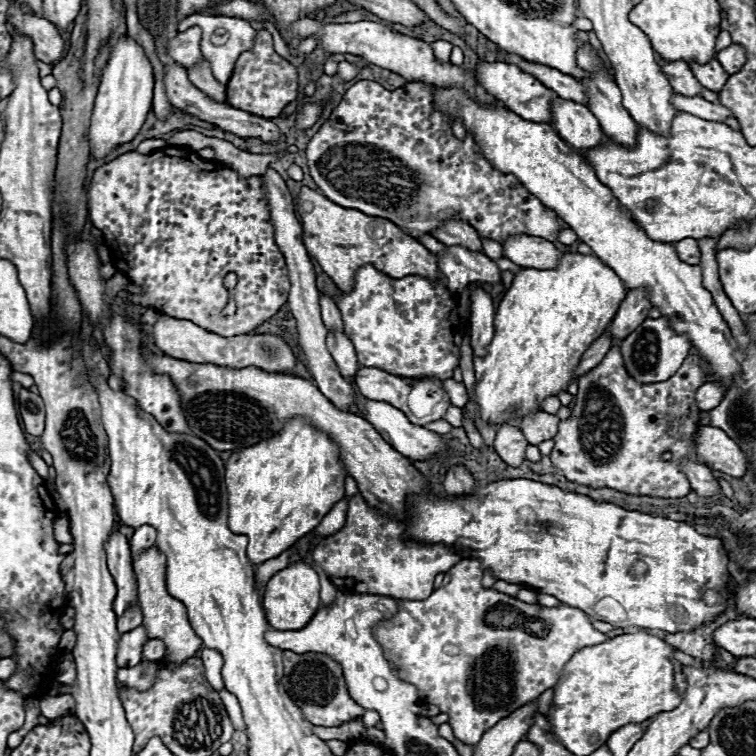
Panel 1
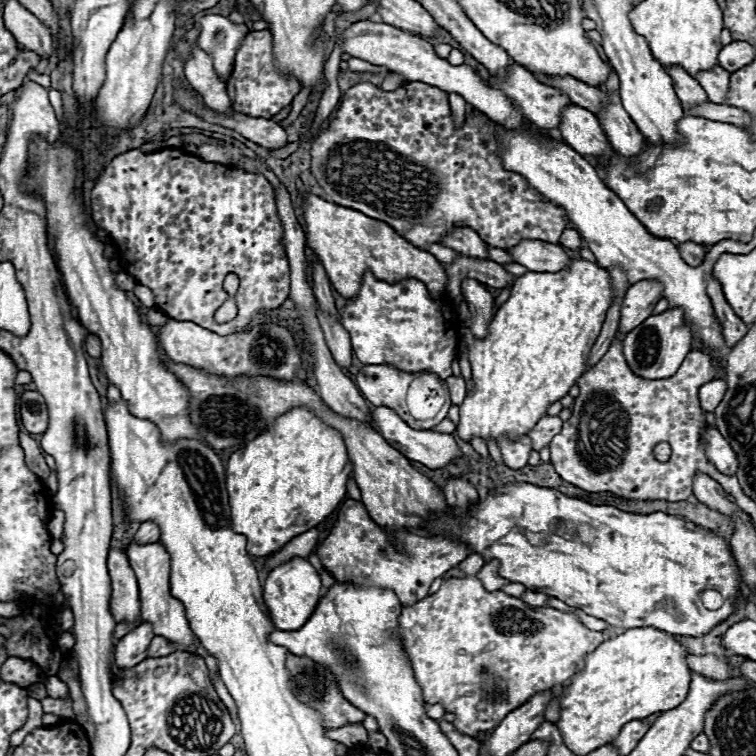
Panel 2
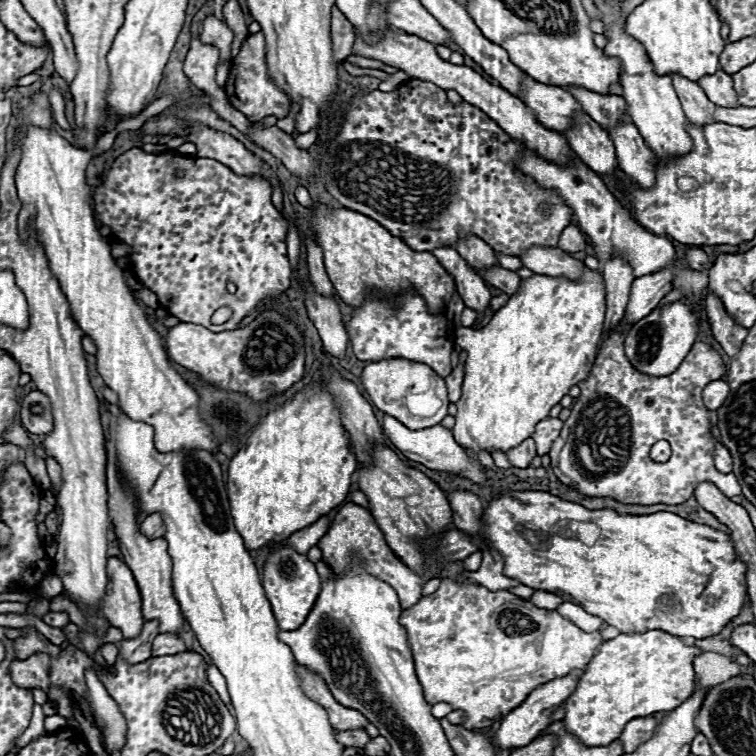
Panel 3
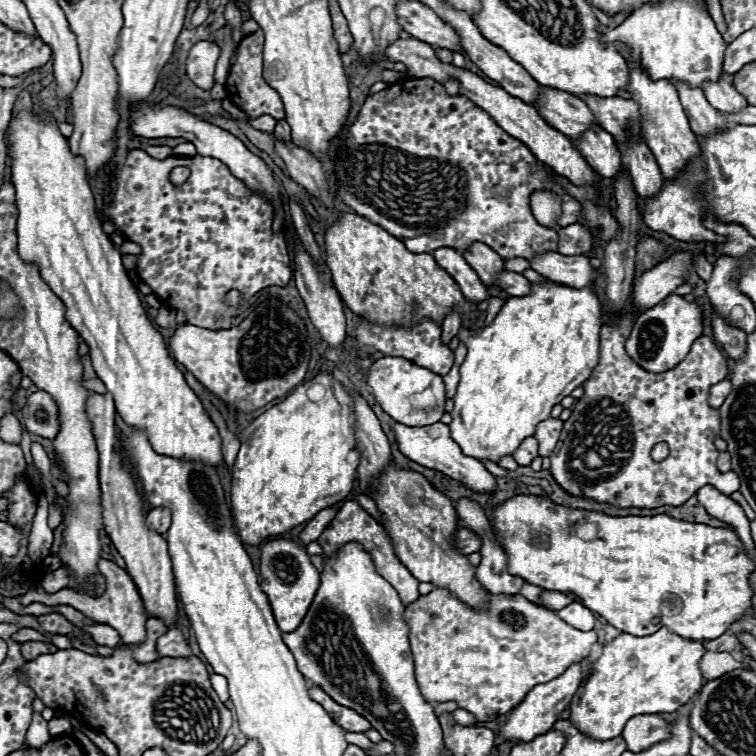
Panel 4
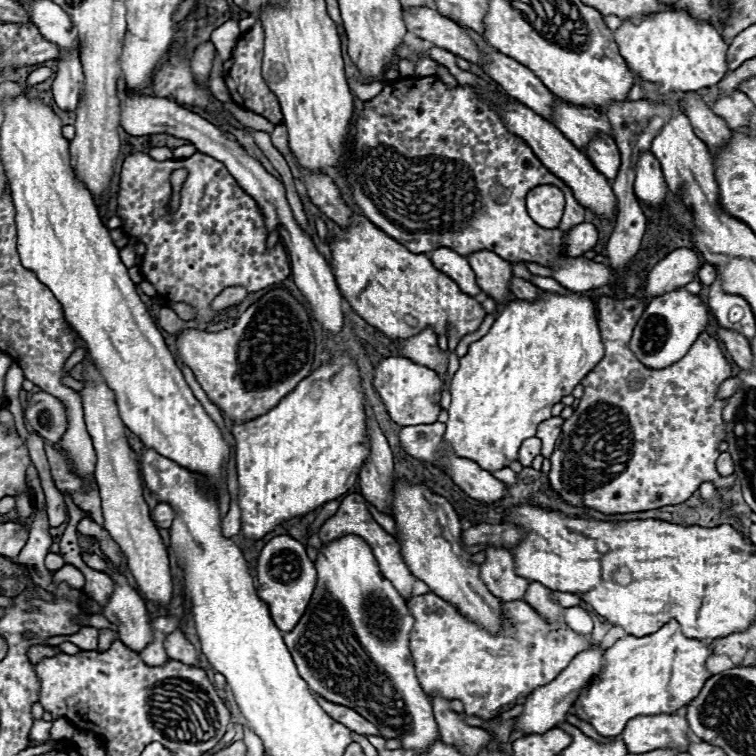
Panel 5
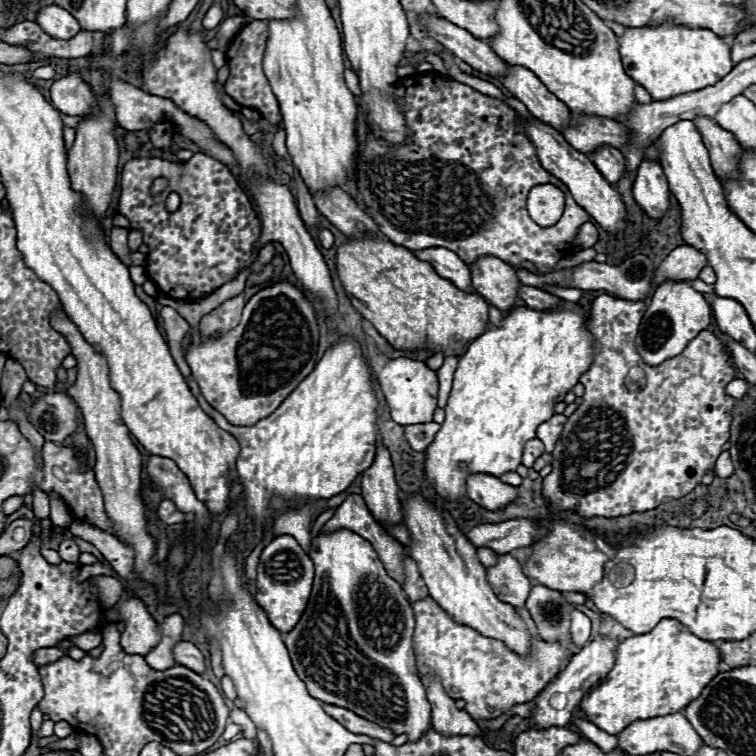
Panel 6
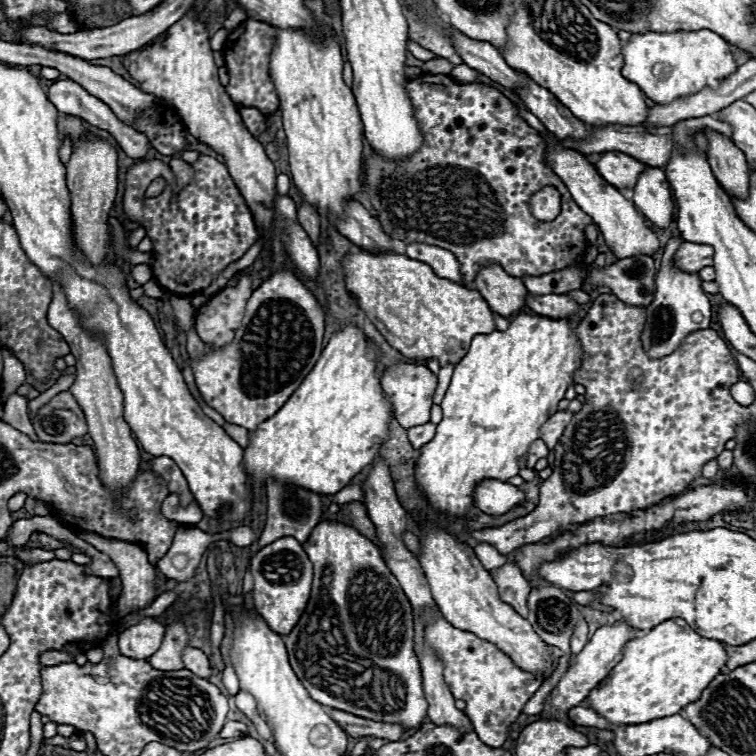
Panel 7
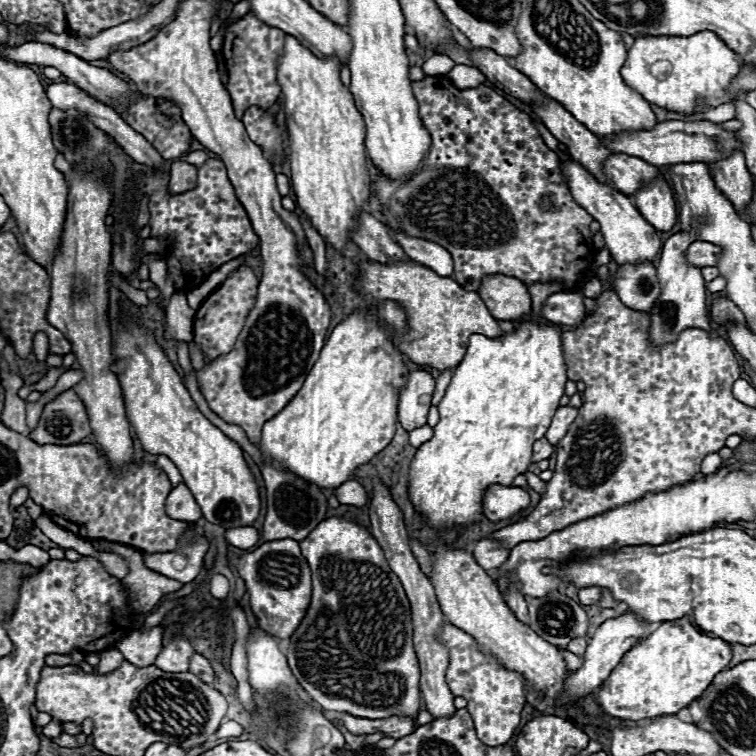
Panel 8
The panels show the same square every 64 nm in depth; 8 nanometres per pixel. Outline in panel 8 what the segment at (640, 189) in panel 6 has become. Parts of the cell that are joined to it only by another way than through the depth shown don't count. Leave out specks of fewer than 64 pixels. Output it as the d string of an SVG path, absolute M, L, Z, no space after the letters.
M658 178L646 188L638 190L634 194L634 204L640 210L640 214L660 232L672 230L672 226L678 220L674 194L664 178Z

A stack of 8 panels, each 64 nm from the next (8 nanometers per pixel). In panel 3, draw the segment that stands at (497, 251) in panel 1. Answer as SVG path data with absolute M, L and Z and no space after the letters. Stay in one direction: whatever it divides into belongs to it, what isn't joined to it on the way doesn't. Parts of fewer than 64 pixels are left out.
M496 254L498 256L498 262L500 262L500 266L502 268L506 268L506 270L518 270L518 268L522 268L524 264L522 264L522 260L518 258L518 256L502 256L502 254Z

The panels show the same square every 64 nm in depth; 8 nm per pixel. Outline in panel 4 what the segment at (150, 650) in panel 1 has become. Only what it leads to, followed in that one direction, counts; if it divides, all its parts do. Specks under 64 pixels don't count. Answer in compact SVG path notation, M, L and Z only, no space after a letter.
M172 628L164 636L158 638L158 652L162 656L172 656L172 658L190 658L192 656L188 642L184 640L184 636L178 628Z

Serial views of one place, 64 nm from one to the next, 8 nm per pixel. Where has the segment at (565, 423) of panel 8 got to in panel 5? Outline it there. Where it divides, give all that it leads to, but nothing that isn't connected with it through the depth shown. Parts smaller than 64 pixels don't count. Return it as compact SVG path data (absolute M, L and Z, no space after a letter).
M552 416L550 420L544 420L538 426L538 434L536 436L542 440L542 456L548 458L552 454L552 450L556 446L556 440L558 440L558 436L562 432L562 422L564 422L564 418Z

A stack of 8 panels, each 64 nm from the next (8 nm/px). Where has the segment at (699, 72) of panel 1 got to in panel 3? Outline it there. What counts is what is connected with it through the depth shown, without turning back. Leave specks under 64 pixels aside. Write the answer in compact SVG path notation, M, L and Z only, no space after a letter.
M718 70L712 76L704 76L702 80L698 80L698 84L704 88L704 92L712 104L722 106L722 108L738 106L736 92L732 88L732 78L724 70Z

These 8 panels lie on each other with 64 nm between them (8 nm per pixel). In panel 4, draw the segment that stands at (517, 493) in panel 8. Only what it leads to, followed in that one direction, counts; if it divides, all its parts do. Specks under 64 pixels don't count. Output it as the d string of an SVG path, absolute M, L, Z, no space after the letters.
M394 422L394 436L396 436L396 442L400 446L400 452L426 466L426 468L434 468L434 470L440 470L444 474L448 474L450 478L454 478L456 482L464 484L466 488L474 490L474 492L480 492L480 494L492 494L498 490L496 486L496 478L482 466L482 462L478 462L476 458L470 458L470 456L464 456L460 452L460 446L450 438L450 428L442 422L436 422L436 424L430 424L430 426L420 426L420 428L410 428L410 426L404 426L404 424L396 424Z

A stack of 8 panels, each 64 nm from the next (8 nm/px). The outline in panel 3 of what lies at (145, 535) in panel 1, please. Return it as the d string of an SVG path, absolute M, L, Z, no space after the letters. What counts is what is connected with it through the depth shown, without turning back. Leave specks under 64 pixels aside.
M158 512L146 516L144 522L140 524L140 530L142 530L148 538L160 538L160 536L164 536L164 532L166 532L164 520L162 520L162 516L158 516Z

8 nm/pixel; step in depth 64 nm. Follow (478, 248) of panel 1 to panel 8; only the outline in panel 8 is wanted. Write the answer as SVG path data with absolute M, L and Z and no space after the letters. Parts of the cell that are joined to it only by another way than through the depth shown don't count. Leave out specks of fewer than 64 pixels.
M504 274L486 276L478 294L496 320L520 322L532 312L528 288L518 278L510 278Z

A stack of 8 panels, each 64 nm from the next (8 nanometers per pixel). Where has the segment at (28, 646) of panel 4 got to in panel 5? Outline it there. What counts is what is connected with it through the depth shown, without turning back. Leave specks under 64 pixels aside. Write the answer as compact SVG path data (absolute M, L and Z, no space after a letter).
M32 646L32 648L28 650L28 658L30 658L34 664L38 664L38 662L44 660L44 658L58 656L58 654L60 654L60 648L58 648L58 646Z

